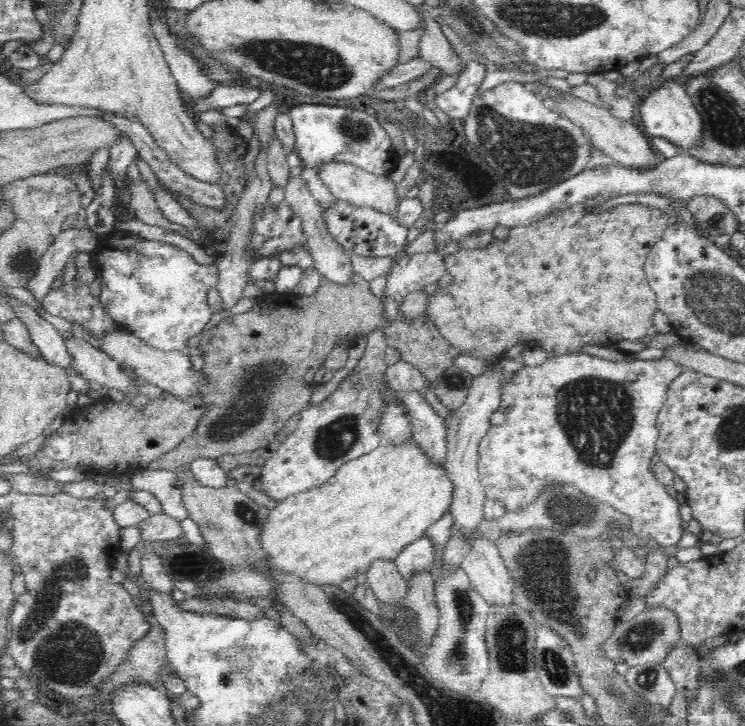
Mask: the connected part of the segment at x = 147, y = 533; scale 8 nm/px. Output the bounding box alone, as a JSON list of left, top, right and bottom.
[137,513,185,542]

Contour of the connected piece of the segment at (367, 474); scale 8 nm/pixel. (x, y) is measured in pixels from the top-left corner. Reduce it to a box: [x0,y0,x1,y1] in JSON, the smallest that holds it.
[260,437,454,585]

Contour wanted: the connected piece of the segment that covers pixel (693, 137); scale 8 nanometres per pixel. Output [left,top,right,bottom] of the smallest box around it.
[640,76,702,152]

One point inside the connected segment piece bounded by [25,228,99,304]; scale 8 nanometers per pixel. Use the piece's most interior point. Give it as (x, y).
(48, 271)

